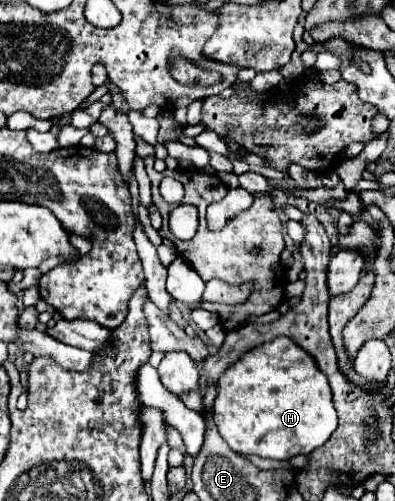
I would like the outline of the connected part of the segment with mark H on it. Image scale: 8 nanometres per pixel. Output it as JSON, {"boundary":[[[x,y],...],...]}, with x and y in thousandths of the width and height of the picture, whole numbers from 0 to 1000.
{"boundary":[[[701,673],[625,701],[559,749],[544,796],[544,844],[575,888],[610,908],[737,916],[747,908],[782,908],[813,892],[853,856],[853,824],[833,760],[808,741],[797,717],[732,673]]]}

